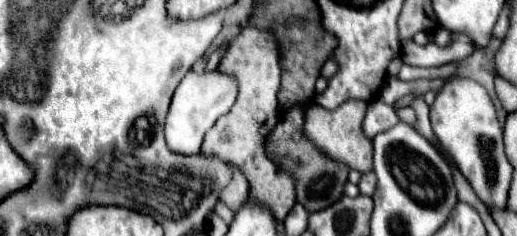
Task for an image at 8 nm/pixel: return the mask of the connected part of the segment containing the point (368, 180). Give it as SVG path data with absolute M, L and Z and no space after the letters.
M364 172L364 174L362 174L362 178L360 178L360 182L358 182L360 192L362 192L362 194L372 196L374 186L376 186L376 176L374 176L374 172Z

